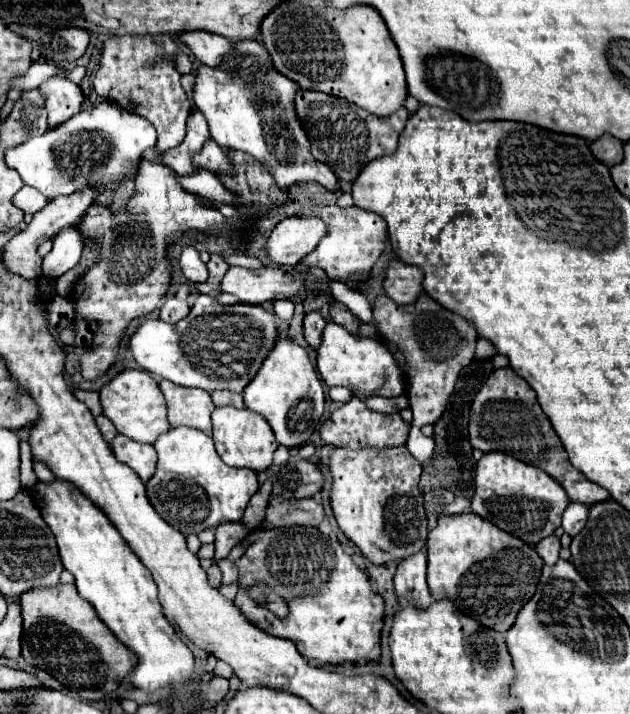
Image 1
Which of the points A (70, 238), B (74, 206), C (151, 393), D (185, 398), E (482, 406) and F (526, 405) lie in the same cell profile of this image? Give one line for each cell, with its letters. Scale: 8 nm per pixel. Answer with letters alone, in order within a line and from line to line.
A
B
C
D
E F

